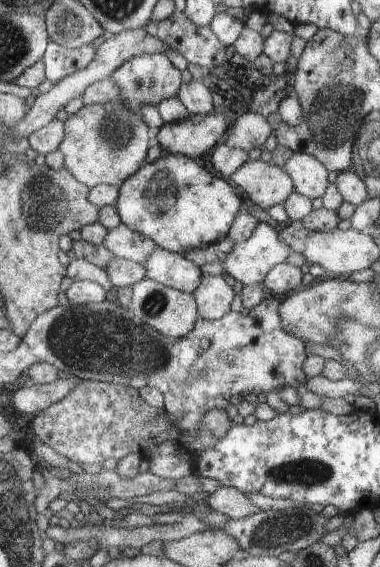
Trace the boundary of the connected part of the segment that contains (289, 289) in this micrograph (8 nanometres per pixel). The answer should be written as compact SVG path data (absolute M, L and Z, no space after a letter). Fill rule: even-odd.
M289 262L281 263L269 271L262 287L280 297L289 296L303 287L303 271Z

